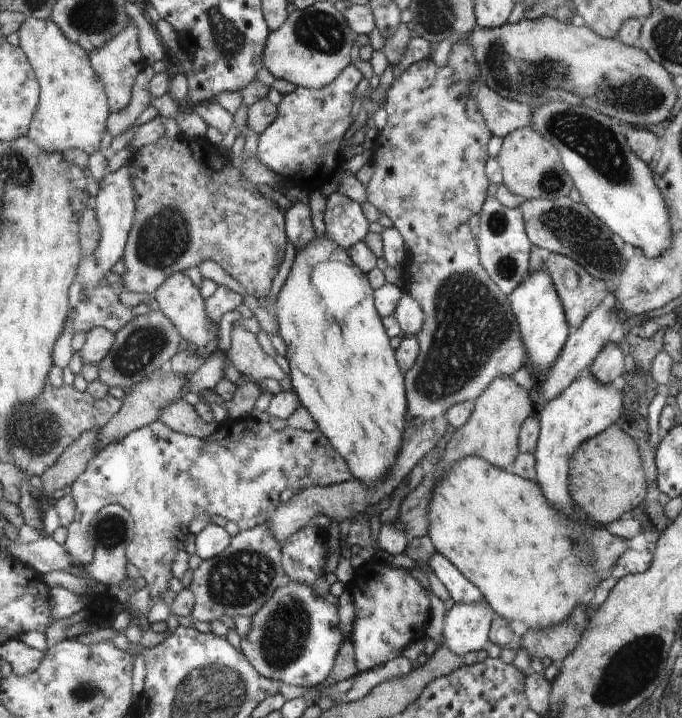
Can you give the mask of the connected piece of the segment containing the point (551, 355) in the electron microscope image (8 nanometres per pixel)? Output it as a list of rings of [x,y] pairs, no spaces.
[[[545,267],[542,269],[530,272],[530,278],[508,297],[513,312],[517,316],[518,328],[521,329],[522,344],[526,344],[526,356],[530,356],[529,363],[536,370],[544,372],[553,368],[568,342],[569,320],[553,277]]]

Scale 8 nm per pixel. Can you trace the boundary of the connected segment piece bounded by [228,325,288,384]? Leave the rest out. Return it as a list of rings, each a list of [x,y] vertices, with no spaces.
[[[234,325],[231,327],[230,340],[230,362],[237,371],[249,376],[254,382],[271,378],[281,384],[288,383],[285,364],[279,358],[268,356],[256,342],[255,334]]]

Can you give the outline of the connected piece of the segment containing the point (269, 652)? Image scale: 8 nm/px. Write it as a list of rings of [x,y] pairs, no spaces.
[[[290,580],[285,587],[274,592],[261,610],[251,617],[252,630],[248,632],[246,638],[241,638],[242,652],[245,652],[253,668],[268,679],[294,686],[314,687],[328,678],[338,648],[342,644],[338,605],[339,598],[330,592],[320,595],[314,592],[312,585],[296,584]]]

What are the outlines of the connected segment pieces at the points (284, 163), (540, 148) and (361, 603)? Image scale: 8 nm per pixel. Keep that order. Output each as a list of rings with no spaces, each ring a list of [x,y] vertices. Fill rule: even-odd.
[[[352,63],[328,86],[320,90],[296,87],[294,92],[286,94],[282,98],[276,120],[258,135],[258,158],[272,172],[290,181],[295,186],[301,186],[304,190],[320,190],[329,178],[340,168],[340,149],[344,146],[344,134],[352,126],[352,96],[358,82],[362,80],[362,72]]]
[[[526,127],[506,134],[502,140],[497,159],[502,171],[503,184],[512,195],[520,196],[524,200],[556,200],[568,197],[568,192],[573,188],[573,179],[564,167],[558,148],[554,148],[541,133],[532,127]]]
[[[370,558],[358,570],[347,589],[355,608],[355,621],[350,641],[354,647],[359,672],[373,671],[400,657],[404,648],[416,640],[414,634],[425,636],[430,614],[430,598],[426,590],[412,576],[410,569],[397,568]]]

